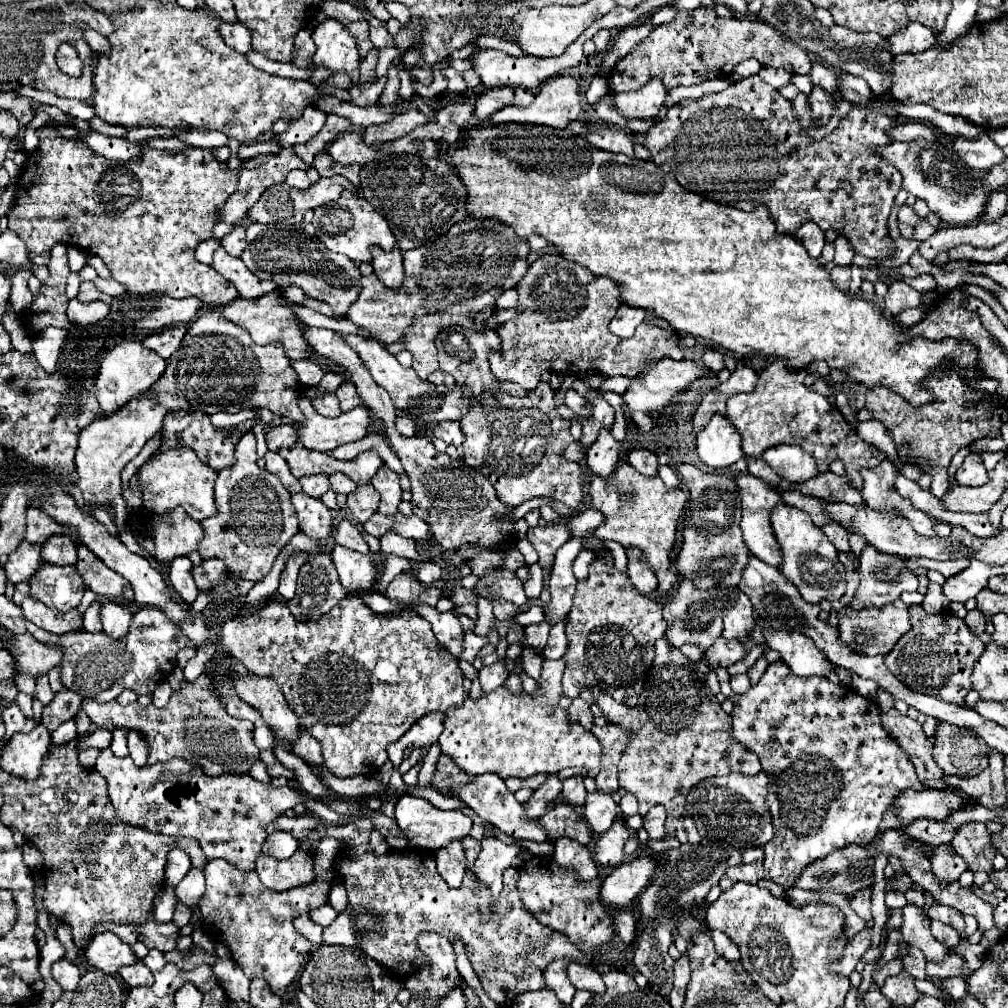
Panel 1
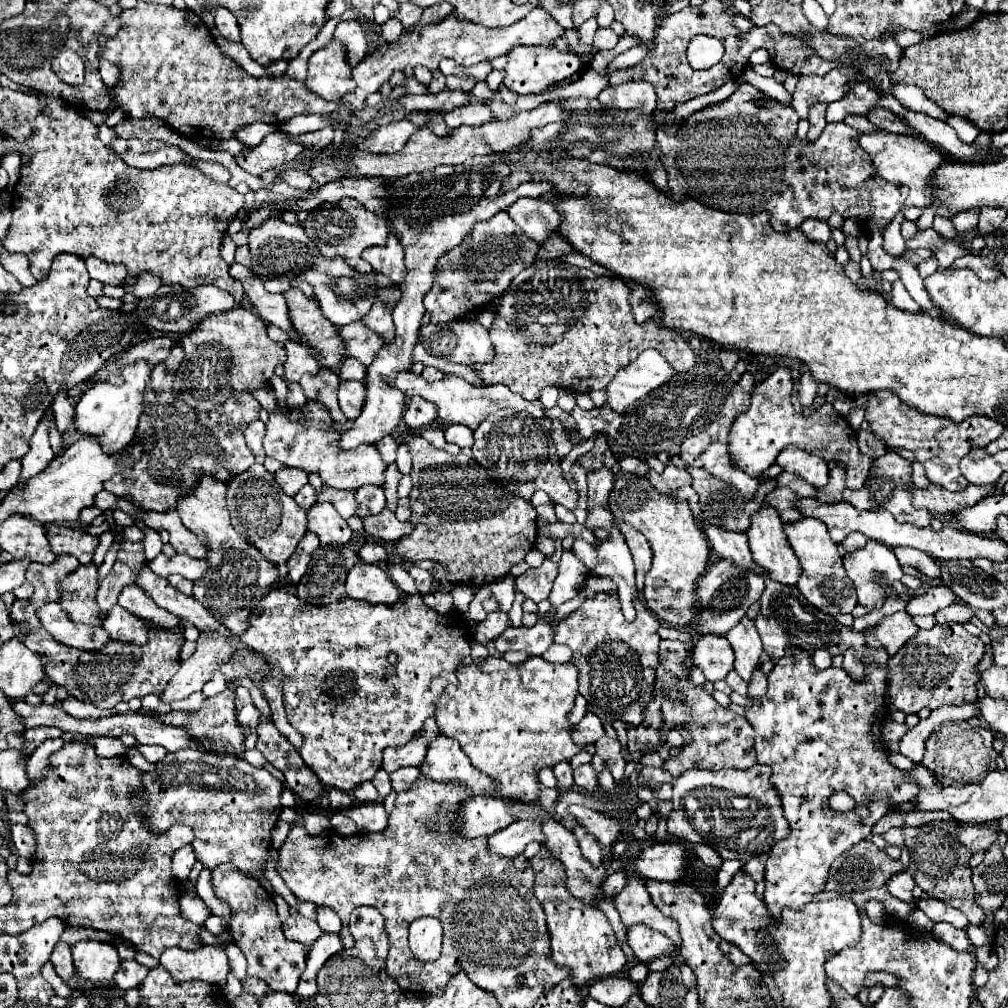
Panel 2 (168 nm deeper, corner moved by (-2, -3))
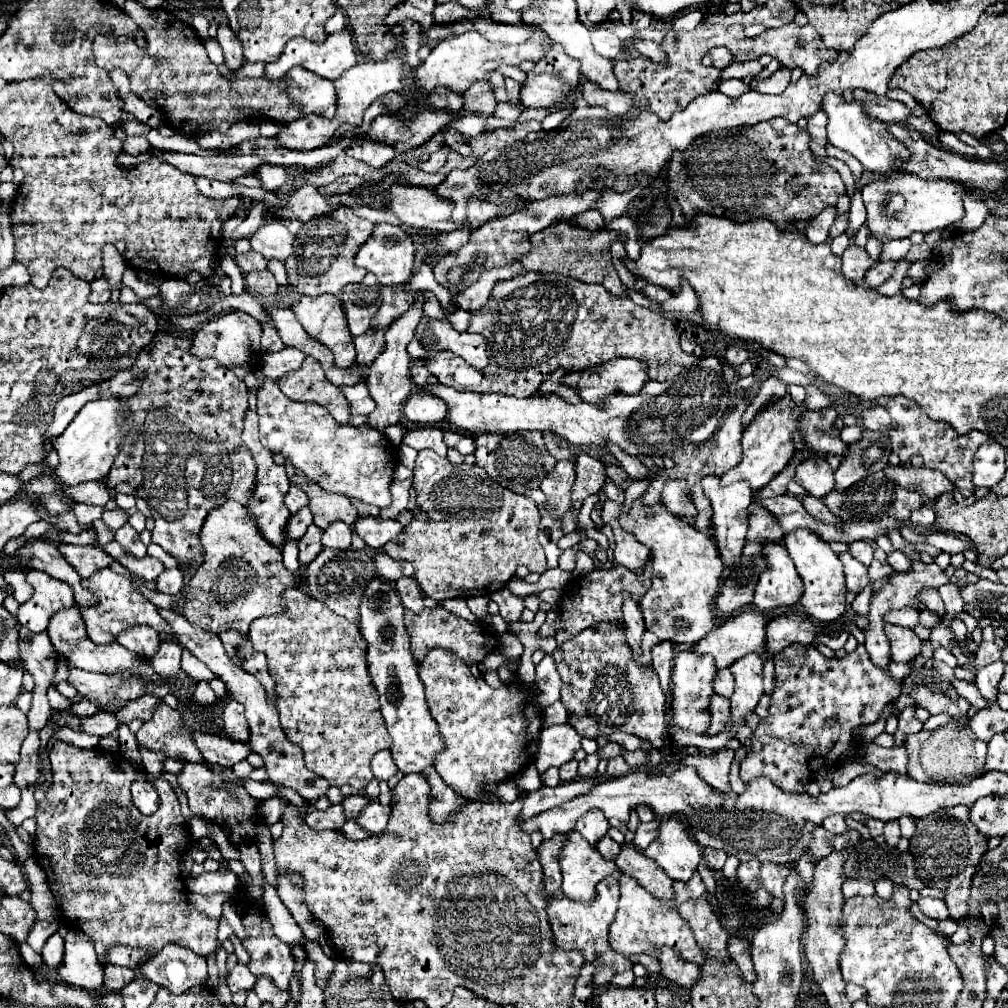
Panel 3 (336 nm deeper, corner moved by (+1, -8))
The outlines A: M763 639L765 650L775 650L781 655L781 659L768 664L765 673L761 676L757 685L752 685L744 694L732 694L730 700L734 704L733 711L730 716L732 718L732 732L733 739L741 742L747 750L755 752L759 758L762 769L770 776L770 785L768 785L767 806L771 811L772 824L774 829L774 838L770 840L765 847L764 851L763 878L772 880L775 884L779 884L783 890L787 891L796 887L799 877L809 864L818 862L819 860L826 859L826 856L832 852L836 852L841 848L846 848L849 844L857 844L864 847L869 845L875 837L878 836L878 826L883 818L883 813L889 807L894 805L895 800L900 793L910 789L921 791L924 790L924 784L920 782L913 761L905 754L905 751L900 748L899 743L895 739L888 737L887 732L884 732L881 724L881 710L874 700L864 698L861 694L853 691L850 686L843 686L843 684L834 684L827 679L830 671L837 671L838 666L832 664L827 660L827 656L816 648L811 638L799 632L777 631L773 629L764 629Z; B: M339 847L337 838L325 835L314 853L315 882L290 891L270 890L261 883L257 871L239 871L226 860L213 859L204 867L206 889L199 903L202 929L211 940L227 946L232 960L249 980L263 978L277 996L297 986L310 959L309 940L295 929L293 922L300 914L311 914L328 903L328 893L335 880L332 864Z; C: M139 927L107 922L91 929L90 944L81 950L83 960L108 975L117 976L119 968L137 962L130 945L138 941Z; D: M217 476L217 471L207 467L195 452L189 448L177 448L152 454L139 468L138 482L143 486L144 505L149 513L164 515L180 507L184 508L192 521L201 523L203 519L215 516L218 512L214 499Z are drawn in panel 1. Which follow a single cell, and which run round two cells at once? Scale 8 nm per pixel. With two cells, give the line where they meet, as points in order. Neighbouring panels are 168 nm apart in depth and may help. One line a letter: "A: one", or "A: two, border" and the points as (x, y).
A: two, border (780, 660), (797, 675), (816, 674), (826, 677)
B: one
C: two, border (90, 939), (97, 933), (110, 931), (129, 945)
D: one

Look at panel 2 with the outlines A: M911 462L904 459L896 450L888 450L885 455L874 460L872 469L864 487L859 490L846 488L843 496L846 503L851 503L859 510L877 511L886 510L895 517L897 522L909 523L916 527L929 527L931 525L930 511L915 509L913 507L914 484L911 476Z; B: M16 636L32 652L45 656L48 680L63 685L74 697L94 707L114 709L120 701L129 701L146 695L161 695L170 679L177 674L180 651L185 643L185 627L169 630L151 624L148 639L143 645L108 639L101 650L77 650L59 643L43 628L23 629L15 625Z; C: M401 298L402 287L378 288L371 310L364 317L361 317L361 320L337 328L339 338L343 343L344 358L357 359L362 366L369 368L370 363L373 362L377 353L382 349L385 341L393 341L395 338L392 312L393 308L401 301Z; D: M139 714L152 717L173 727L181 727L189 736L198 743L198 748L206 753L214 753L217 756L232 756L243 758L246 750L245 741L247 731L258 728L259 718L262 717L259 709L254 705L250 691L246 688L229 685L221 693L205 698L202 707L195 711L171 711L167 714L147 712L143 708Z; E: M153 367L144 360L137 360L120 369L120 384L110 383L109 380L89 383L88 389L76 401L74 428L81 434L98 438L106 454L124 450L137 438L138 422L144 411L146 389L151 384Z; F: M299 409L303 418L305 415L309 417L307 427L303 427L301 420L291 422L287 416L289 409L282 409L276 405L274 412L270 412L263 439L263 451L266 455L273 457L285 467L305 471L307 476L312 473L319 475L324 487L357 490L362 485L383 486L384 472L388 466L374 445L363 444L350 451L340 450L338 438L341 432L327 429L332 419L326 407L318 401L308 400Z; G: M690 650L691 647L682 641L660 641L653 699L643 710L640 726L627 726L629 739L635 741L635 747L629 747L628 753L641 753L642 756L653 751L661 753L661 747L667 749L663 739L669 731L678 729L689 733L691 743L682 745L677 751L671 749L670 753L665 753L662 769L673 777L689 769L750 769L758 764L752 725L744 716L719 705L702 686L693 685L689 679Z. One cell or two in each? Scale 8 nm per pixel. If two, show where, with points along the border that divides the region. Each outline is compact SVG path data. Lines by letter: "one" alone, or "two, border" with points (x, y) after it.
A: one
B: one
C: two, border (359, 320), (372, 330), (384, 341)
D: two, border (234, 688), (233, 702), (236, 719), (247, 730)
E: one
F: one
G: one

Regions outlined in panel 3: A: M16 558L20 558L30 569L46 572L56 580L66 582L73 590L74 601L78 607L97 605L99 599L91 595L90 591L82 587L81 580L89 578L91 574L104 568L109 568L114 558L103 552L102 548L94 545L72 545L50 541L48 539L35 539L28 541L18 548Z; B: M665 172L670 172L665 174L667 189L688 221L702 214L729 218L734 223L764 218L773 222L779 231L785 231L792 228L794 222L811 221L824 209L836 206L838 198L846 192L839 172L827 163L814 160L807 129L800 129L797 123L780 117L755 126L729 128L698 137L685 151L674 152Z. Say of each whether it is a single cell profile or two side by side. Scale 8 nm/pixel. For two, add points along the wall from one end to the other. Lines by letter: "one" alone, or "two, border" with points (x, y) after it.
A: two, border (59, 543), (57, 549), (61, 555), (83, 578)
B: one

